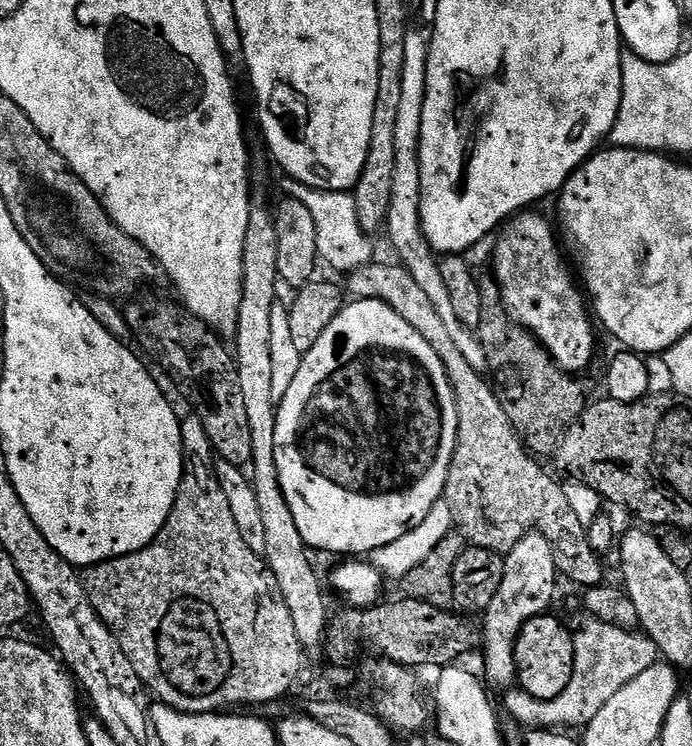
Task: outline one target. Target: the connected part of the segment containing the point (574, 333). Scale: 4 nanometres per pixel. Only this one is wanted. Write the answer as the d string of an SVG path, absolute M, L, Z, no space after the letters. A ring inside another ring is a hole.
M525 210L509 219L498 233L490 268L500 287L500 301L506 306L510 318L535 334L558 367L573 374L583 373L583 368L596 352L598 328L589 301L578 287L577 277L576 280L572 277L560 253L551 222L539 216L536 210Z

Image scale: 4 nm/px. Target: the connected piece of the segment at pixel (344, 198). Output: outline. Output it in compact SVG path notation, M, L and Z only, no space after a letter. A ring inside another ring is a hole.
M285 176L280 180L280 188L285 197L303 202L309 207L317 227L319 256L325 265L328 264L341 274L347 274L373 261L371 237L361 229L358 222L357 202L353 193L318 191Z

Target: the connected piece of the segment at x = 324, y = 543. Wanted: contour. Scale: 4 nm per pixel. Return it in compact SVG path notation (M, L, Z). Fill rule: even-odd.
M352 300L345 303L343 310L338 314L338 318L334 318L334 322L330 322L330 326L326 326L326 330L322 334L322 338L318 338L318 342L314 342L314 346L310 346L310 350L303 353L298 366L298 374L294 374L294 382L290 382L290 390L286 390L286 394L279 402L276 410L276 433L274 434L274 446L276 447L276 461L278 462L278 470L280 471L280 481L282 482L282 494L286 494L286 502L290 502L290 511L294 513L294 523L298 526L298 534L302 534L305 544L309 549L320 552L352 552L348 554L370 554L374 550L378 550L382 546L386 546L390 542L398 542L398 538L402 538L402 534L406 534L411 530L412 525L422 522L426 518L426 514L430 514L430 510L435 506L444 494L446 486L446 474L450 474L450 462L454 458L454 450L458 442L458 406L454 398L454 390L450 378L446 374L446 370L442 366L442 358L438 358L438 354L434 350L434 346L430 346L430 342L426 342L426 338L422 338L422 334L418 334L418 330L414 330L414 326L410 326L410 322L406 322L406 318L402 318L394 310L390 310L390 306L386 306L380 300Z

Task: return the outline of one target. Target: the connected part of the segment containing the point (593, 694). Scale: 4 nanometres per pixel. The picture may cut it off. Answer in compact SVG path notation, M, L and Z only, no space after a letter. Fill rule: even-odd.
M585 619L580 629L575 629L574 642L574 674L570 678L570 686L558 694L553 700L539 700L523 690L512 690L504 700L504 708L513 716L517 725L525 729L574 730L586 726L626 686L626 682L634 682L638 674L650 670L658 662L658 653L654 642L645 636L643 631L631 628L619 628L601 620Z

